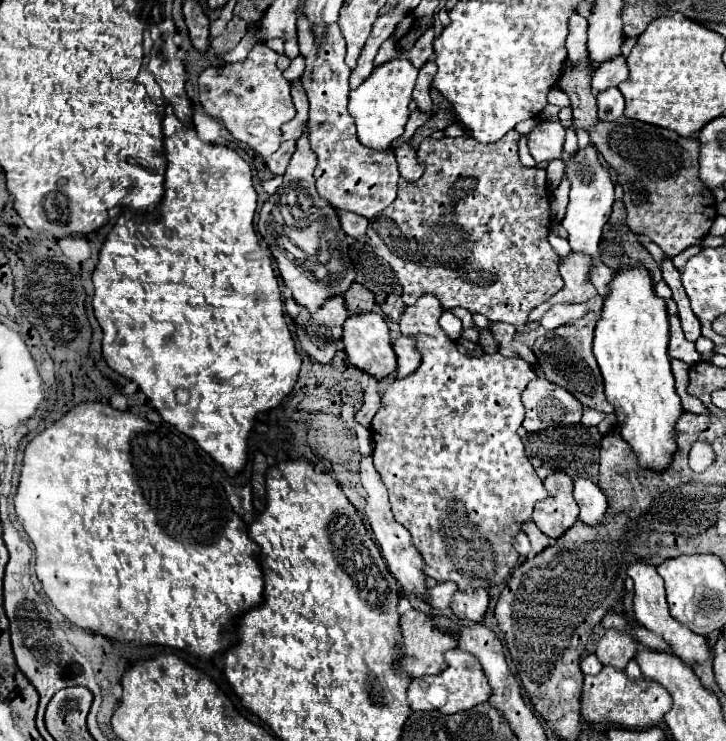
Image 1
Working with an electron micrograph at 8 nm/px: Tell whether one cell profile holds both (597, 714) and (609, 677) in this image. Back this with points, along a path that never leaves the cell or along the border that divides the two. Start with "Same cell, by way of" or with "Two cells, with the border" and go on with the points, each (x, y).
Same cell, by way of (609, 696)

